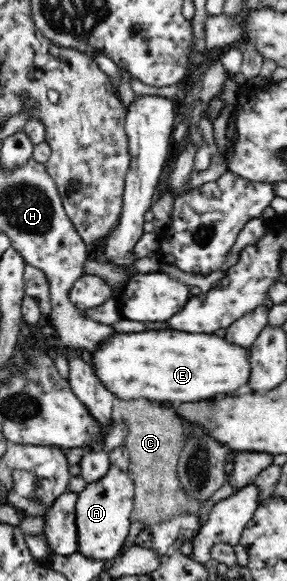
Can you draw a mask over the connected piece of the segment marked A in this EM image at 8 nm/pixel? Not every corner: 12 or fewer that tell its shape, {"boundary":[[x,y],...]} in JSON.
{"boundary":[[125,446],[107,475],[78,493],[78,552],[107,561],[125,549],[133,479]]}

